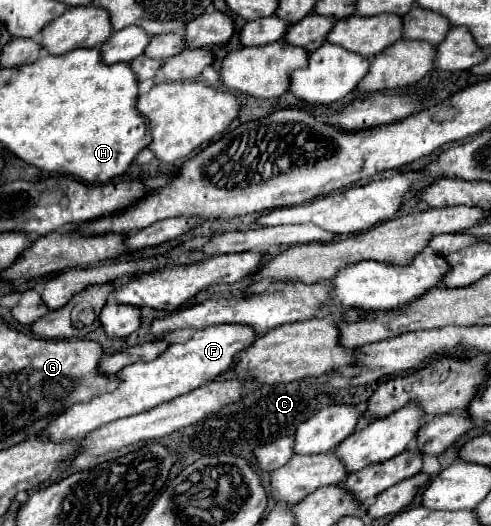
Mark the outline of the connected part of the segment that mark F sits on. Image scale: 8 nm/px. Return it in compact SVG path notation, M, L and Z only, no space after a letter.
M218 324L204 330L198 330L184 344L170 344L166 352L150 362L136 362L126 366L118 376L122 378L120 386L114 392L106 392L94 396L86 404L74 404L64 414L60 414L52 424L44 430L44 434L52 436L52 440L62 440L64 436L86 436L94 428L100 428L108 422L134 416L146 412L158 404L174 400L182 394L188 394L212 380L216 380L222 372L230 370L238 352L250 348L256 340L256 330L248 324Z

